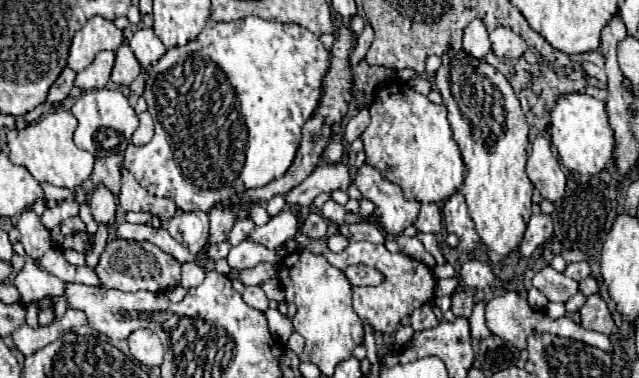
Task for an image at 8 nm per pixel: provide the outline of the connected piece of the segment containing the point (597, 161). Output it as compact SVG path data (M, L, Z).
M567 94L561 96L551 110L551 142L559 152L559 158L567 170L595 176L601 174L613 162L613 130L609 126L609 116L605 114L605 104L587 94Z

